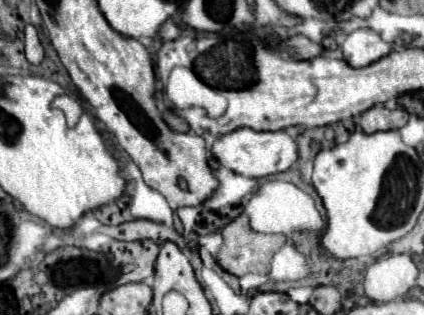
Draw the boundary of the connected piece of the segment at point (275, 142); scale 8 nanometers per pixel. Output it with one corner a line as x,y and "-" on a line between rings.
243,127
229,135
219,137
219,141
213,145
213,155
219,159
219,163
223,163
225,167
229,167
239,175
263,179
275,173
289,171
299,159
299,149
297,149
297,141
287,131
265,133
265,131
253,131
249,127

